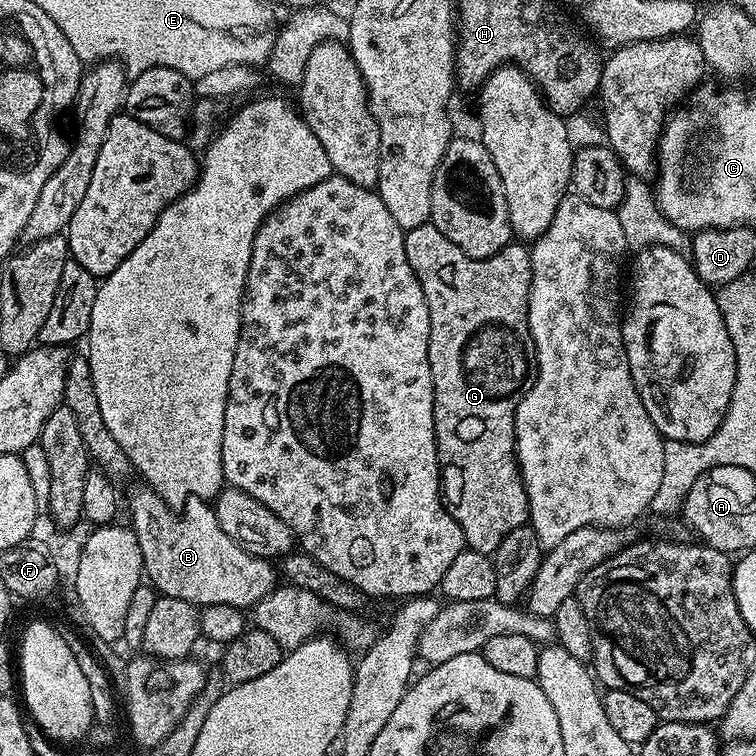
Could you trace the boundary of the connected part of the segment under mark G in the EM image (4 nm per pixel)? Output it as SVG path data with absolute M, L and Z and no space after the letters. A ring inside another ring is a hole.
M432 223L414 226L404 233L406 262L422 286L430 314L428 361L434 386L436 454L442 469L442 499L458 522L464 543L471 551L492 556L510 530L529 523L526 486L516 461L514 422L520 399L536 381L536 347L528 325L528 299L532 285L532 253L513 242L485 260L467 256Z

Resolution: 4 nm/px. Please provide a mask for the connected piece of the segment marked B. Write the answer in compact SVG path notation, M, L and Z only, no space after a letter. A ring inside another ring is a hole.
M147 486L140 487L128 500L128 512L132 515L130 527L138 538L140 553L144 559L144 576L161 596L184 599L193 606L221 604L245 610L251 609L278 584L278 572L262 556L252 556L230 534L218 526L216 509L207 500L190 499L177 510Z

